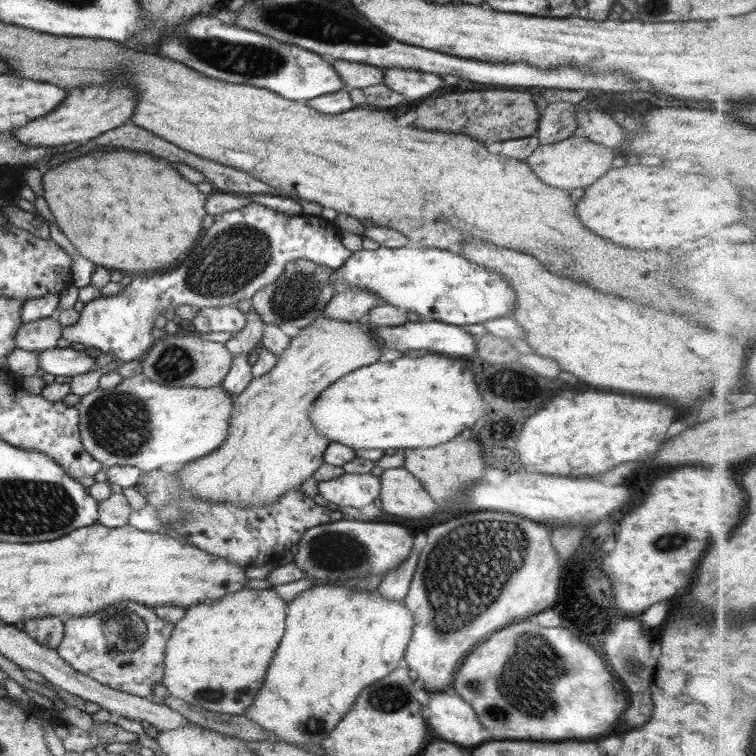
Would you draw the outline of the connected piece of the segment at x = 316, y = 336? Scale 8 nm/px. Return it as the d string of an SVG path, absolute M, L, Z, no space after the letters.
M324 316L316 318L308 327L301 328L298 335L290 339L284 352L277 356L274 368L264 376L253 378L240 395L234 396L232 416L228 420L230 434L224 446L198 462L187 463L184 468L174 473L181 481L180 491L184 491L186 495L192 493L201 502L209 504L228 502L239 508L249 508L273 504L285 492L300 488L302 483L312 477L324 463L324 454L330 445L330 440L326 436L310 436L320 432L316 432L316 427L307 412L310 412L320 392L324 392L324 388L340 380L340 376L346 376L356 368L378 362L382 350L372 336L374 328L377 326L370 323L348 322Z

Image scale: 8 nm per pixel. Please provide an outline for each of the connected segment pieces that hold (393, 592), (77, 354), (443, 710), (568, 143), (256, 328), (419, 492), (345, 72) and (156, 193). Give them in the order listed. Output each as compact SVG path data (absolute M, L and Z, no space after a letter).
M412 548L406 562L402 562L400 566L396 566L396 569L382 576L381 584L377 591L386 600L403 600L404 596L406 596L416 571L419 554L420 552L416 548Z
M72 347L38 351L38 366L54 376L76 376L96 370L97 358Z
M454 688L429 693L423 714L427 726L434 732L432 736L454 742L462 748L474 748L492 740L489 732L484 732L486 729L472 706L460 698Z
M578 135L554 144L539 144L525 161L542 182L554 188L570 191L574 188L586 189L592 186L600 176L604 176L613 167L612 160L616 155L611 148Z
M252 308L246 313L246 316L246 326L240 332L234 333L232 338L225 343L225 347L233 355L250 354L252 350L258 349L258 345L261 345L263 327L265 326L262 317L256 309Z
M403 467L390 468L382 476L379 499L382 512L400 518L430 518L438 506L424 486Z
M330 59L330 63L340 75L340 79L344 81L346 90L364 89L367 86L374 86L374 84L384 82L382 68L360 62L348 62L348 60Z
M89 152L86 156L78 156L69 159L68 162L54 166L52 170L44 173L42 177L43 190L46 192L43 198L48 202L54 222L60 227L62 233L68 240L75 245L76 250L80 252L84 258L90 260L95 264L95 267L102 266L108 269L120 270L123 274L136 276L144 275L152 272L168 272L168 268L176 268L176 264L180 264L185 260L190 248L194 248L198 236L202 234L202 218L206 216L207 212L204 208L207 200L207 195L196 190L196 184L188 182L186 178L182 178L174 168L170 168L168 164L164 164L162 160L150 158L146 154L134 154L134 152Z

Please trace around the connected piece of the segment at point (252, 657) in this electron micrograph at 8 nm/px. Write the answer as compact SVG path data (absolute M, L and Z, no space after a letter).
M272 587L262 590L244 588L228 594L222 600L196 604L186 610L186 616L176 624L164 651L164 679L162 685L176 698L188 704L200 706L209 712L242 714L252 696L258 692L266 668L284 636L286 626L286 604Z

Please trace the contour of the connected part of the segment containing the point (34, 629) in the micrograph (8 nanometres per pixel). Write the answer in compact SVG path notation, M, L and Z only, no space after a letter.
M59 616L32 618L25 620L19 626L36 642L51 649L58 648L62 638L64 638L64 618Z

